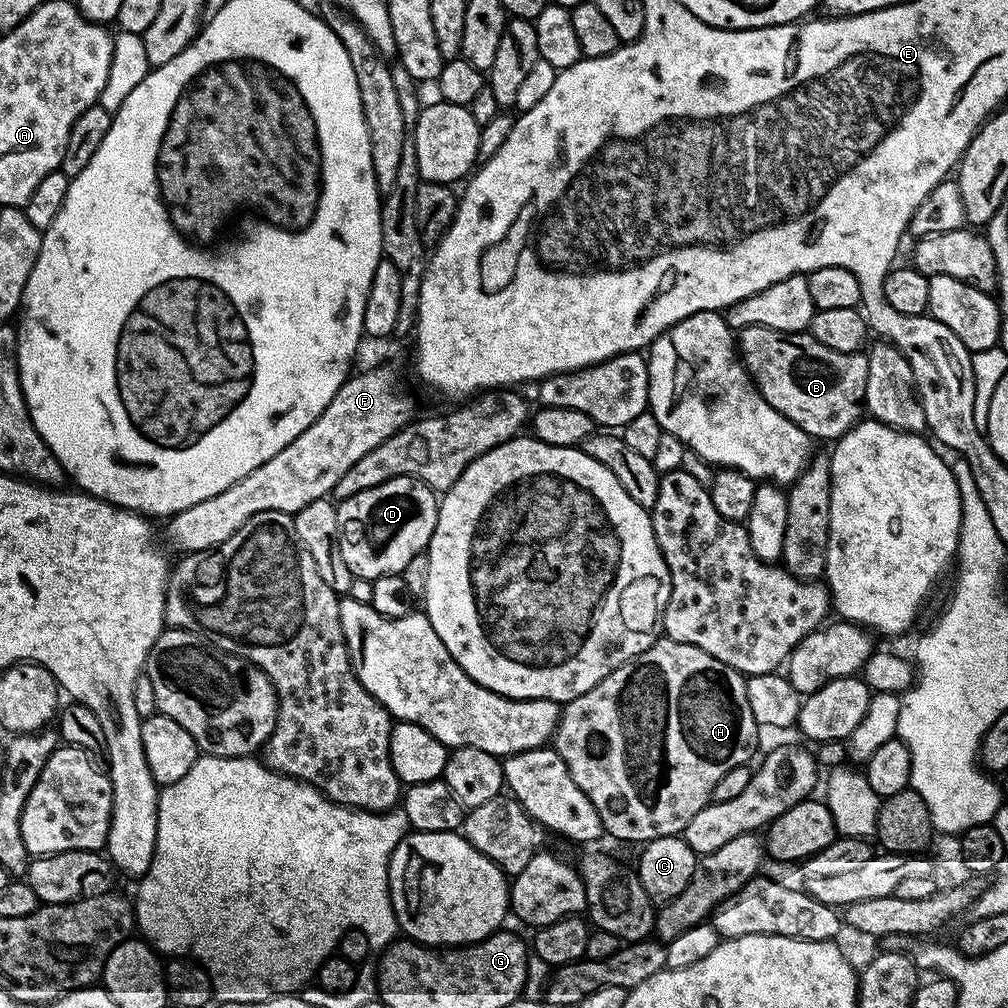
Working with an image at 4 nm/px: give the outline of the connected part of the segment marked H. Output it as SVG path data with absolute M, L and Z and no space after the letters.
M661 638L654 642L654 646L650 646L650 650L642 650L642 654L630 658L622 666L606 674L606 678L602 678L602 682L598 682L594 690L586 690L586 694L563 705L560 721L556 723L555 750L562 762L566 762L570 778L578 782L578 790L582 790L582 794L586 794L586 798L594 802L594 810L598 810L598 818L602 818L602 826L609 837L612 835L616 840L629 840L630 843L639 845L654 838L681 835L690 818L694 818L694 814L698 814L698 810L702 810L711 801L712 791L719 779L729 770L734 770L734 766L751 761L752 751L756 748L758 725L750 710L750 698L746 698L747 685L743 672L726 666L726 662L718 662L718 658L706 654L706 650L698 650L698 646L690 646L686 642Z

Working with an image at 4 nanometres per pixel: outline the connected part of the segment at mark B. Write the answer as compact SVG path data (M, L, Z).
M758 327L739 329L738 351L762 398L766 398L766 402L770 402L778 414L790 418L790 422L797 424L808 436L817 441L835 442L860 423L865 411L868 373L868 358L863 351L842 354L838 350L830 350L830 346L822 346L822 342L818 342L807 331L779 332Z

